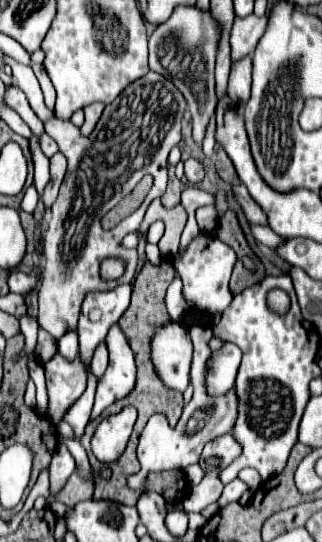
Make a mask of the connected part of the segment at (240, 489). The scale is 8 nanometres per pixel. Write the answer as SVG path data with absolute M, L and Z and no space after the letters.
M234 479L234 481L230 481L226 487L224 487L224 493L222 493L222 497L220 497L220 507L224 507L226 503L230 503L230 501L238 501L246 491L250 491L250 487L242 481L242 479Z

